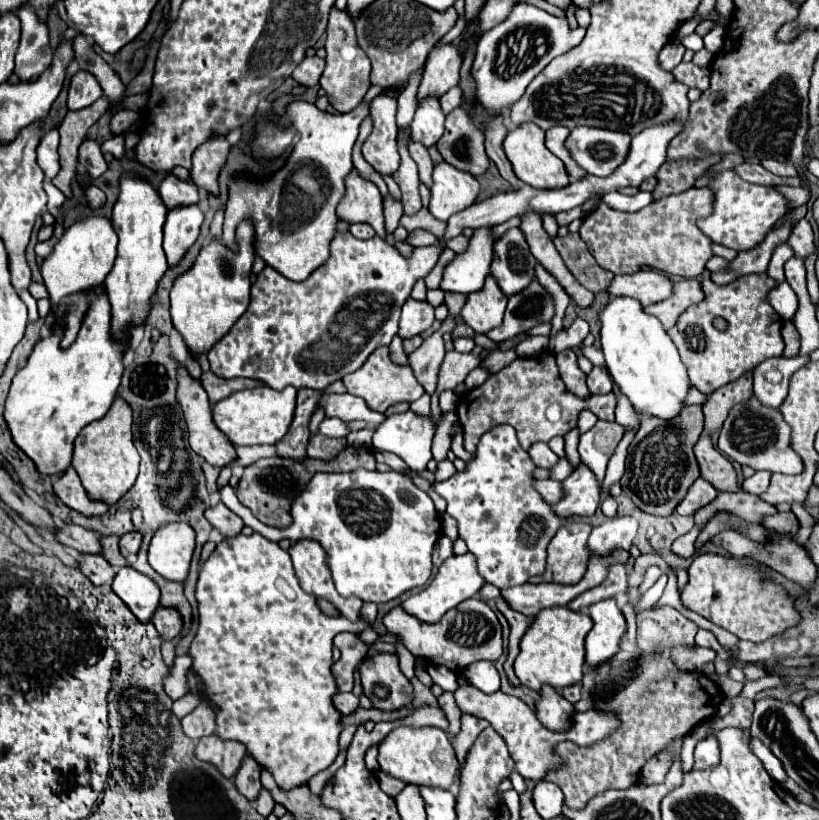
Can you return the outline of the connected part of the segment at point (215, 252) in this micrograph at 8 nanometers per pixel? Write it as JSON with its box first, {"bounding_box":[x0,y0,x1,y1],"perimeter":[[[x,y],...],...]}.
{"bounding_box":[171,221,255,357],"perimeter":[[[243,221],[237,227],[239,253],[227,251],[219,239],[205,245],[195,259],[193,267],[183,273],[171,289],[171,319],[173,327],[181,333],[187,351],[193,357],[209,353],[217,341],[221,341],[235,321],[247,311],[249,287],[251,287],[251,265],[255,259],[253,251],[253,227]]]}

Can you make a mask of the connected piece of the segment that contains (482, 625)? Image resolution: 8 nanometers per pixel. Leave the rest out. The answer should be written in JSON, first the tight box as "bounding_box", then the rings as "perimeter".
{"bounding_box":[383,597,503,673],"perimeter":[[[479,597],[467,599],[459,607],[447,611],[447,615],[443,615],[443,619],[439,623],[435,623],[435,625],[419,623],[415,617],[401,611],[401,607],[391,609],[383,617],[383,625],[385,625],[385,629],[389,633],[397,635],[401,639],[401,643],[415,657],[423,657],[431,665],[445,665],[447,669],[457,671],[457,673],[461,673],[473,661],[481,661],[481,659],[497,661],[499,655],[503,653],[501,625],[497,621],[497,615]]]}

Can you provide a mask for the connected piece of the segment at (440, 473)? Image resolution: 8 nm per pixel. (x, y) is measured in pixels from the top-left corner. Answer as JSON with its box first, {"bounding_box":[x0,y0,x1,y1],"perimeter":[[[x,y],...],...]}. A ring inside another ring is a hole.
{"bounding_box":[435,459,457,481],"perimeter":[[[445,459],[445,461],[439,463],[439,469],[437,469],[437,473],[435,473],[435,481],[445,481],[445,479],[451,477],[455,471],[457,471],[455,465],[453,465],[449,459]]]}

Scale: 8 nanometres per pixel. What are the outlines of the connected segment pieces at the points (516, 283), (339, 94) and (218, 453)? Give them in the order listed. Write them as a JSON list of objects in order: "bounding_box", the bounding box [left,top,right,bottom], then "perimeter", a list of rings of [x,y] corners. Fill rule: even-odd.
[{"bounding_box":[491,227,535,297],"perimeter":[[[517,227],[509,229],[497,239],[491,275],[507,297],[517,295],[535,279],[535,257],[531,255],[527,241]]]},{"bounding_box":[319,7,371,113],"perimeter":[[[335,7],[331,9],[331,15],[329,15],[325,51],[327,51],[327,67],[325,67],[323,75],[321,75],[319,85],[327,93],[327,99],[335,107],[335,111],[349,113],[363,101],[365,93],[371,87],[371,81],[369,81],[371,61],[365,55],[365,51],[357,45],[355,25],[353,25],[351,17],[347,13],[343,13],[343,11],[337,11]]]},{"bounding_box":[179,369,237,469],"perimeter":[[[179,369],[179,403],[183,407],[183,413],[185,413],[185,423],[187,423],[187,429],[189,429],[189,445],[191,449],[201,455],[209,465],[221,469],[229,463],[233,463],[237,459],[237,453],[235,453],[235,447],[233,443],[215,427],[213,419],[211,419],[211,405],[209,405],[209,399],[207,399],[207,393],[203,391],[201,383],[191,379],[189,375],[183,377],[181,375],[181,369]]]}]

